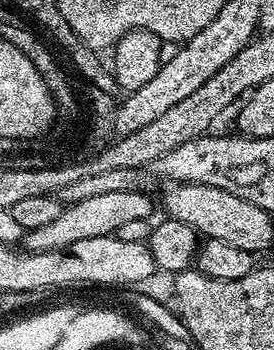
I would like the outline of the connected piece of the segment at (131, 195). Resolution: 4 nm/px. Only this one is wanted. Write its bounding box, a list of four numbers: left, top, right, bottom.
[22,190,154,252]

